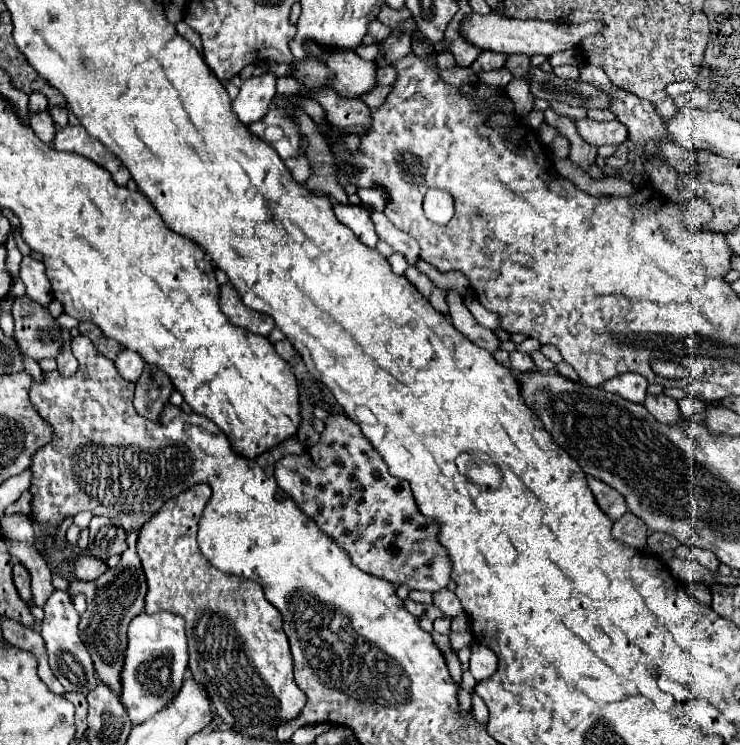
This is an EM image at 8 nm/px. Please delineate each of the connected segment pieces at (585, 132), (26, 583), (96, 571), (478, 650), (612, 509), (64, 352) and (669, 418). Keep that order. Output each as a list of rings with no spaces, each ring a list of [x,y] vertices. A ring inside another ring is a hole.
[[[577,119],[577,131],[579,135],[593,145],[605,145],[605,143],[617,143],[621,145],[627,139],[627,127],[621,125],[617,119],[613,121],[595,121],[595,119]]]
[[[19,561],[13,565],[13,581],[15,581],[15,587],[17,587],[21,599],[25,603],[29,603],[31,601],[31,575]]]
[[[77,557],[77,561],[73,563],[73,573],[81,581],[97,579],[105,571],[107,571],[107,563],[95,557]]]
[[[475,645],[471,647],[471,659],[469,659],[469,671],[477,681],[489,679],[497,671],[497,655],[485,647],[485,645]]]
[[[587,477],[589,481],[589,489],[593,491],[599,507],[611,517],[611,519],[621,519],[625,513],[627,513],[627,503],[625,503],[625,497],[617,491],[613,491],[613,487],[601,483],[599,479],[593,479],[593,477]]]
[[[63,329],[61,339],[63,339],[63,345],[57,355],[57,371],[61,375],[73,375],[77,371],[77,359],[71,353],[71,333],[67,329]]]
[[[663,393],[657,395],[657,397],[647,395],[647,399],[645,399],[643,405],[647,407],[647,411],[649,411],[659,423],[671,425],[671,423],[681,423],[681,421],[683,421],[683,413],[681,413],[677,401],[671,399],[671,397],[667,397],[667,395],[663,395]]]

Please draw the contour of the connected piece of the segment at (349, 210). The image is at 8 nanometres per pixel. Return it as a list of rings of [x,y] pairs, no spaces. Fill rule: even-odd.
[[[335,205],[335,215],[337,219],[347,225],[361,243],[365,243],[367,247],[375,247],[379,237],[375,233],[373,221],[369,217],[369,211],[361,205]]]

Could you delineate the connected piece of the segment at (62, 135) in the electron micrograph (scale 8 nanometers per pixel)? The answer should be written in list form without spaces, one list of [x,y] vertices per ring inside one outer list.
[[[67,125],[65,129],[59,129],[55,135],[53,147],[57,151],[69,151],[69,153],[85,155],[87,159],[105,167],[113,175],[113,181],[117,185],[127,185],[127,181],[131,179],[129,169],[123,167],[123,163],[105,145],[101,145],[99,139],[93,139],[91,135],[87,135],[87,131],[81,125],[77,125],[77,127]]]

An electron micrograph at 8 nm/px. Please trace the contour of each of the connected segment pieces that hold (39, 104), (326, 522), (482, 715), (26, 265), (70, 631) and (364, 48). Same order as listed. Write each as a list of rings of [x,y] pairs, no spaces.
[[[31,93],[29,95],[29,113],[47,109],[47,97],[43,93]]]
[[[329,415],[319,443],[301,455],[281,457],[275,463],[275,479],[365,573],[429,593],[451,581],[453,567],[439,543],[437,521],[419,511],[409,483],[389,473],[381,455],[347,415]]]
[[[476,693],[472,697],[473,703],[473,715],[475,719],[477,719],[477,723],[487,723],[489,712],[487,707],[485,707],[485,703],[481,697],[479,697]]]
[[[23,257],[21,261],[21,279],[27,287],[27,295],[41,303],[41,305],[47,305],[53,295],[51,295],[51,285],[49,285],[49,279],[45,277],[45,265],[33,257]]]
[[[55,591],[51,595],[51,599],[47,599],[43,611],[45,611],[45,617],[41,621],[41,637],[45,639],[45,647],[47,647],[47,655],[49,655],[49,665],[51,665],[53,673],[55,673],[55,677],[59,679],[59,683],[67,691],[79,689],[81,693],[87,695],[97,685],[97,677],[95,677],[91,655],[85,649],[85,645],[83,645],[83,641],[81,641],[81,637],[77,633],[79,613],[73,607],[71,595],[67,591]]]
[[[371,43],[371,45],[359,45],[359,47],[355,49],[355,53],[357,53],[359,57],[367,59],[367,61],[373,61],[373,59],[377,57],[377,53],[379,53],[379,47],[377,47],[377,43]]]

